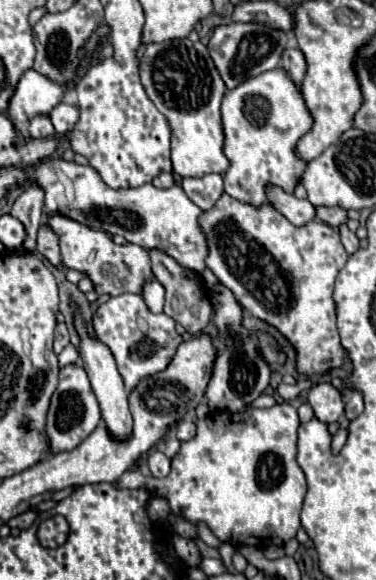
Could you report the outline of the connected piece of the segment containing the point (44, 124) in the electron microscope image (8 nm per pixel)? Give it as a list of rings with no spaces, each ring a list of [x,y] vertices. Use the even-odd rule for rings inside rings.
[[[35,116],[35,120],[31,120],[31,126],[29,126],[29,134],[33,138],[53,138],[57,136],[51,120],[47,116]]]

